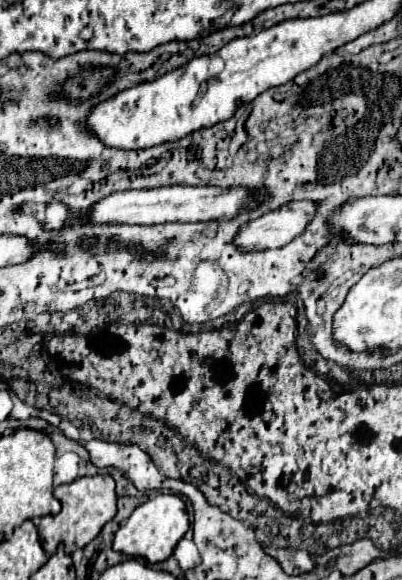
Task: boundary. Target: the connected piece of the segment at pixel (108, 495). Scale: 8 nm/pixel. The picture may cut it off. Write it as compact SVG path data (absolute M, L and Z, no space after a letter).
M96 474L96 476L82 476L74 482L60 484L54 488L54 496L60 500L62 510L56 516L44 516L38 532L42 548L48 556L52 556L58 548L58 544L64 544L68 554L72 554L76 548L84 548L96 534L102 530L102 526L114 518L116 514L116 492L114 492L114 478L110 474Z

